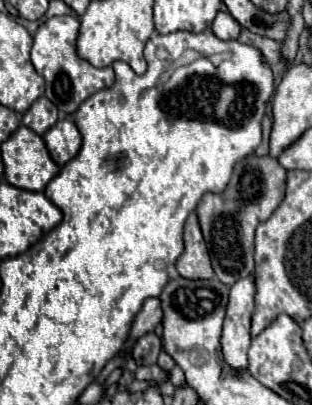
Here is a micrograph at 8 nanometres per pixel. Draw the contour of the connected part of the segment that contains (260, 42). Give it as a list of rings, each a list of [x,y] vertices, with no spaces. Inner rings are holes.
[[[245,27],[241,29],[241,35],[239,35],[237,39],[239,39],[241,43],[247,43],[247,45],[259,49],[261,55],[263,55],[263,59],[265,59],[267,63],[279,63],[279,61],[281,61],[281,55],[279,55],[281,43],[279,43],[279,41],[269,39],[269,37],[263,37],[263,35],[255,35],[255,33],[247,31]]]

